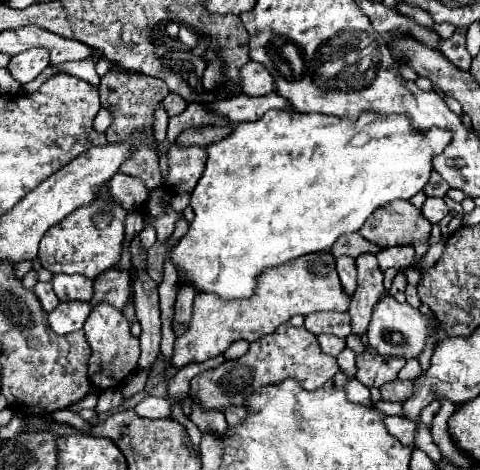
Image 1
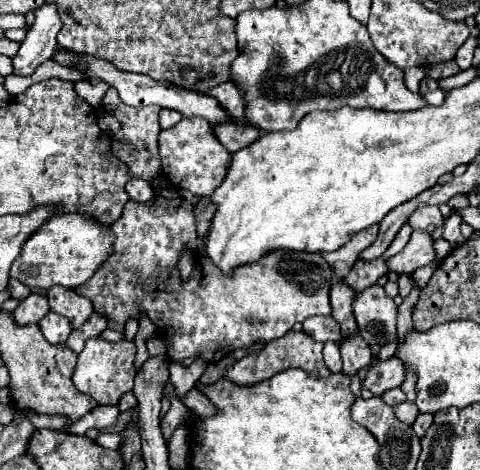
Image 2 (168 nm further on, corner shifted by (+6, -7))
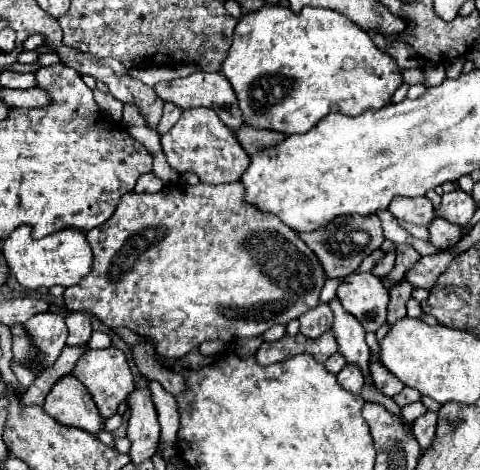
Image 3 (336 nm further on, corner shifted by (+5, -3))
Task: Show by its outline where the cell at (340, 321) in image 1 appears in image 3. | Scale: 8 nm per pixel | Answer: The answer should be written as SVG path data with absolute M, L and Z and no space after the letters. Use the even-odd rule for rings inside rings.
M318 304L318 308L312 308L310 312L306 312L306 316L300 316L298 322L300 322L300 334L304 334L308 338L318 338L326 330L332 328L330 306Z

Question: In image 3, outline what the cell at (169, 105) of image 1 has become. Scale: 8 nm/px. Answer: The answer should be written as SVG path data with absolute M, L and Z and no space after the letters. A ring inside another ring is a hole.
M164 104L164 114L162 114L162 120L160 120L160 124L158 124L158 134L160 136L164 136L176 122L178 122L178 118L180 118L180 114L182 114L182 110L178 110L174 104Z

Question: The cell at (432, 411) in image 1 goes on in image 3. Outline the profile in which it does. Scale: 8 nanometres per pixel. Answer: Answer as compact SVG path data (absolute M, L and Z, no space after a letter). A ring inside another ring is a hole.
M426 412L424 416L416 418L412 424L412 434L416 436L422 450L430 448L434 440L434 432L436 432L436 412Z

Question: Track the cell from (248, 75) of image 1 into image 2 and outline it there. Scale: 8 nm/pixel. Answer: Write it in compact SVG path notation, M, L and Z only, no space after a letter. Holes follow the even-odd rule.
M233 80L209 90L209 96L213 96L231 118L241 120L245 116L245 96L241 96L241 90L233 84Z

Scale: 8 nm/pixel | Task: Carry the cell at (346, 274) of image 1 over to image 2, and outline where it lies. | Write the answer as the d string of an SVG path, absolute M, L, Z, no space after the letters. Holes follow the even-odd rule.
M343 280L335 282L331 288L331 308L333 308L333 318L339 322L343 336L349 336L357 330L355 316L353 316L353 300L357 292L345 284Z

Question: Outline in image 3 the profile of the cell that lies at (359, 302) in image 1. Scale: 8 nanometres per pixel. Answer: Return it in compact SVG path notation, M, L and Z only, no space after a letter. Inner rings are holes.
M344 366L344 370L336 376L338 384L354 394L360 394L362 386L364 386L364 376L360 374L360 370L356 366Z

